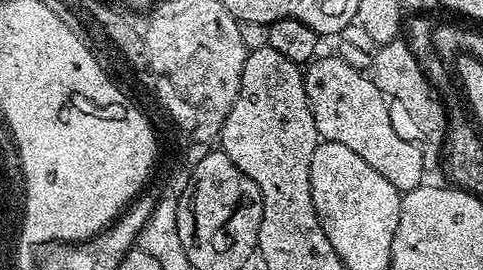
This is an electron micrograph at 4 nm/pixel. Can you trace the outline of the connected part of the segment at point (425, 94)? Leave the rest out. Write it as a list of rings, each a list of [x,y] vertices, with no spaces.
[[[405,41],[384,42],[375,50],[378,51],[370,62],[369,77],[374,79],[376,88],[392,103],[397,121],[402,125],[400,133],[421,148],[426,167],[434,168],[437,162],[439,165],[443,161],[444,143],[448,138],[446,107]]]

